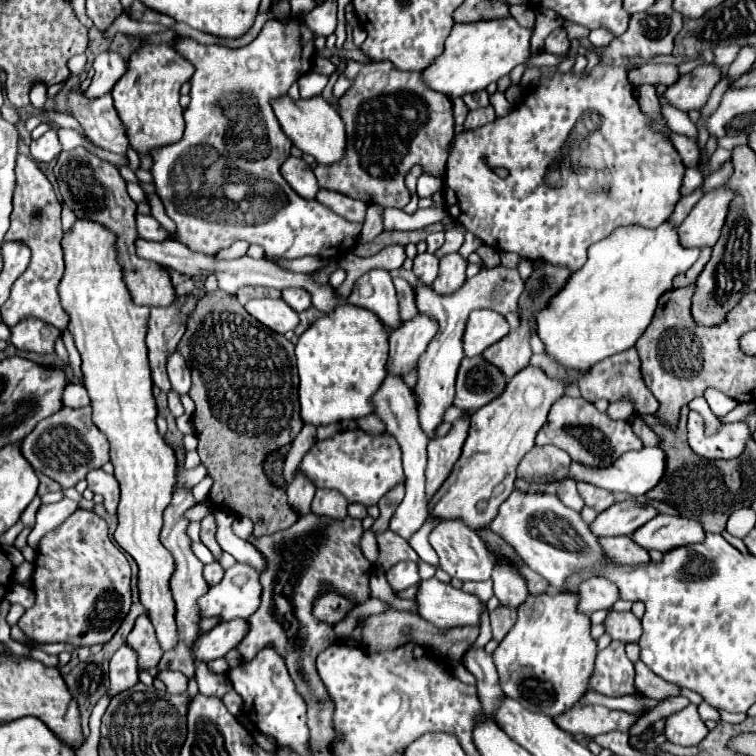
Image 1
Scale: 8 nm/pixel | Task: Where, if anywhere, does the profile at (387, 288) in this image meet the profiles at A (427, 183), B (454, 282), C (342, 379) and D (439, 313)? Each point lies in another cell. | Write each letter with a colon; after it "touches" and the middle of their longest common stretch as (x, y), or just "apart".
A: apart
B: apart
C: touches (369, 311)
D: apart

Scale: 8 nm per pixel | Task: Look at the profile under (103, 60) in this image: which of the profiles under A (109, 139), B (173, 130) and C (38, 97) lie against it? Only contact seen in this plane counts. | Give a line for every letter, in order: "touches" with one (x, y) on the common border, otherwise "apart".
A: touches (95, 97)
B: touches (119, 78)
C: apart

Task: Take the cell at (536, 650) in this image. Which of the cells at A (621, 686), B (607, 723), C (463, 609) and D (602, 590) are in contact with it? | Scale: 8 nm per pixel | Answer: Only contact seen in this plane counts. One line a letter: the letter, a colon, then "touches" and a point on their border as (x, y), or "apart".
A: touches (592, 671)
B: touches (566, 710)
C: apart
D: touches (576, 606)

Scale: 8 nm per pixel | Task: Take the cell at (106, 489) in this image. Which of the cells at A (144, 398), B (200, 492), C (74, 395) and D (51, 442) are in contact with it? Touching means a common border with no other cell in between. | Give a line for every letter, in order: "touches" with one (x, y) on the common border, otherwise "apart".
A: touches (119, 492)
B: apart
C: apart
D: touches (91, 470)

